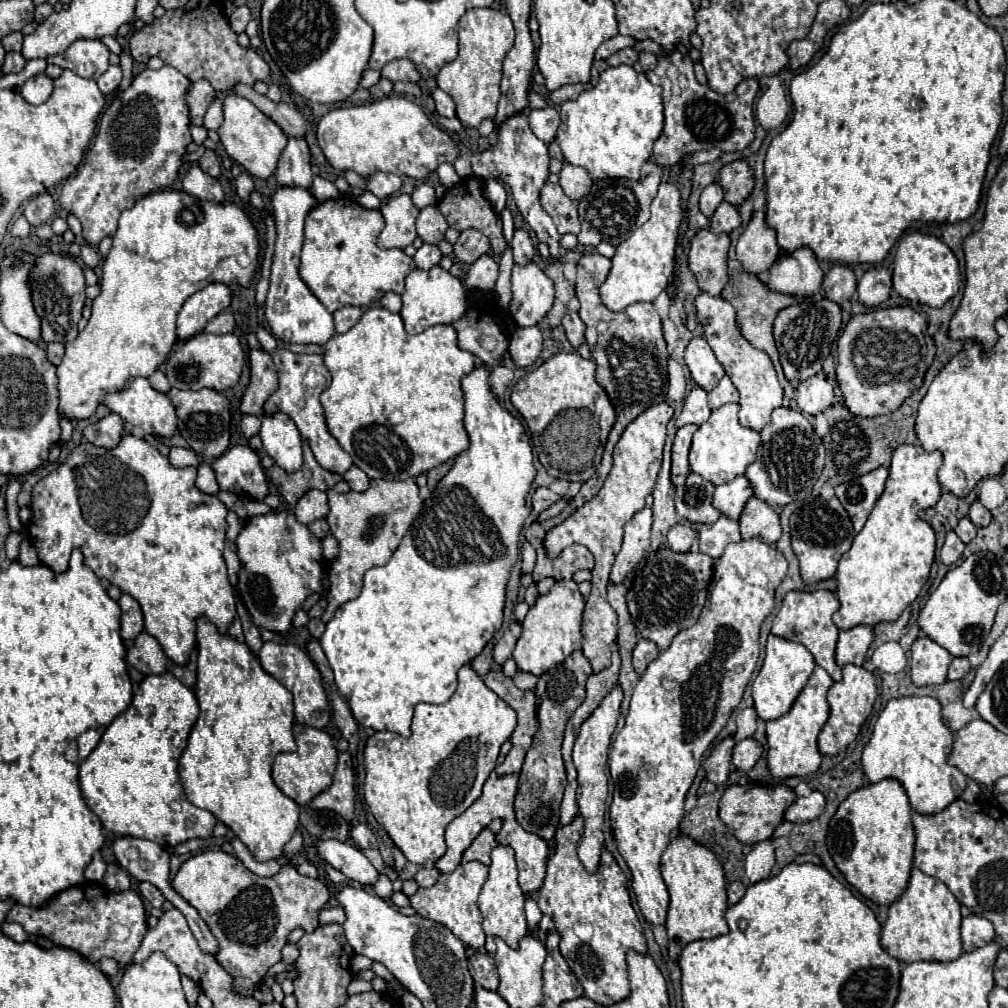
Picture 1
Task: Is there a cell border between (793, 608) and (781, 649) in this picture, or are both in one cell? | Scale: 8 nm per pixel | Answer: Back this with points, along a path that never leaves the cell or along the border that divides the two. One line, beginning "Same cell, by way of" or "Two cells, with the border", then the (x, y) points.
Two cells, with the border (772, 633), (774, 636), (784, 638), (784, 640), (797, 642), (805, 646), (814, 657), (814, 662), (817, 665)

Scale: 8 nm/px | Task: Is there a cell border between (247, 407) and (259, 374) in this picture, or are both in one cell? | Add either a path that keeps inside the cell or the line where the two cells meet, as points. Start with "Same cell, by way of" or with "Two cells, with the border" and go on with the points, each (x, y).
Same cell, by way of (249, 391)

